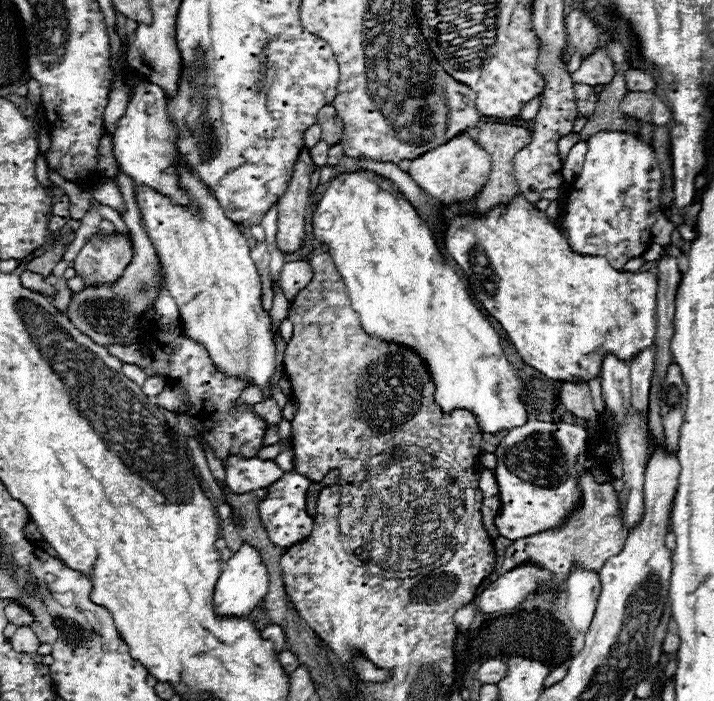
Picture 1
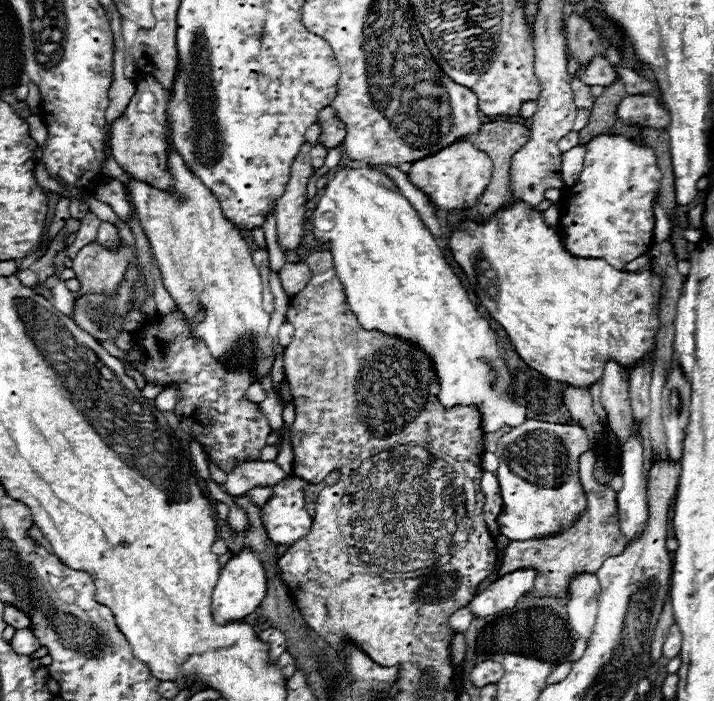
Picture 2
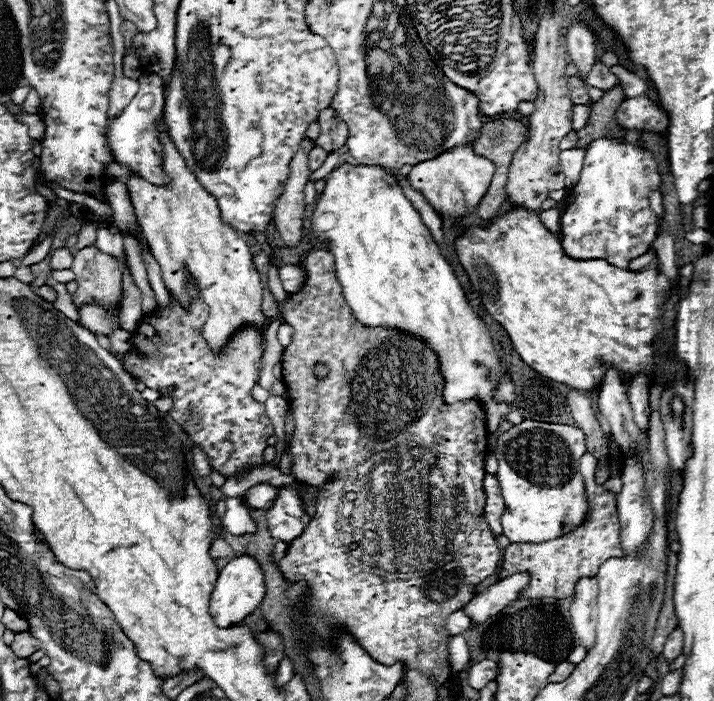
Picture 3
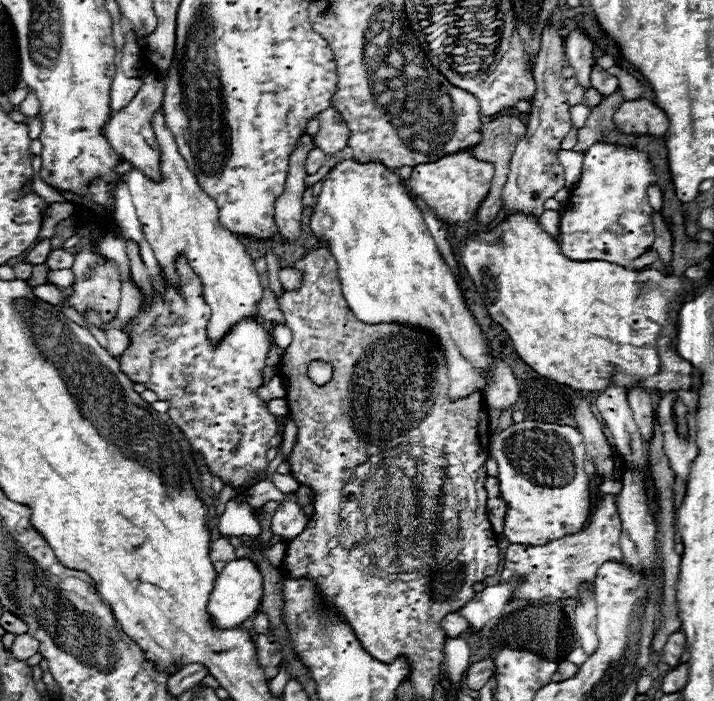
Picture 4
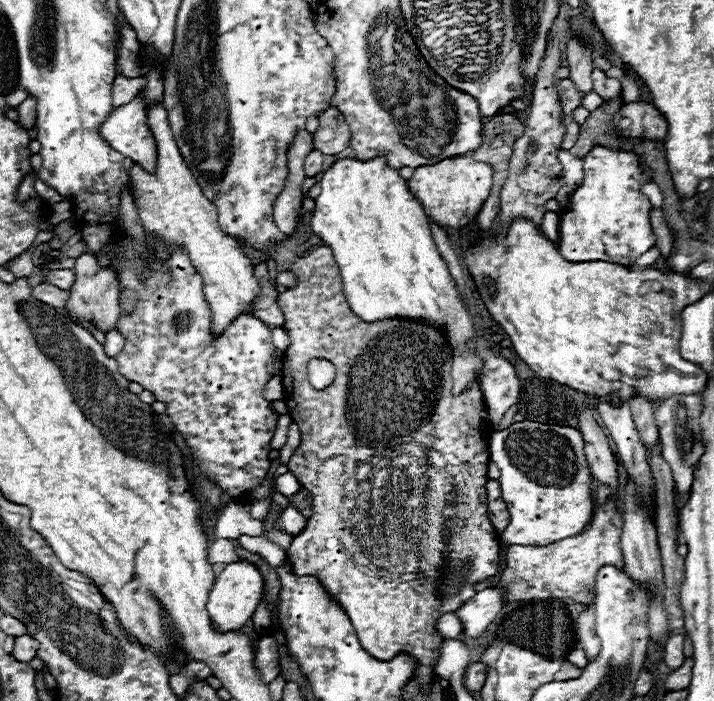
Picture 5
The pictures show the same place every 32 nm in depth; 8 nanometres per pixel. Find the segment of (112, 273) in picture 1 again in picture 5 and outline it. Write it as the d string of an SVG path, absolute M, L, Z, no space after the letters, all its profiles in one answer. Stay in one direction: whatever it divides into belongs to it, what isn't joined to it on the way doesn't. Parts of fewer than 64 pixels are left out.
M82 254L80 258L76 258L74 274L76 274L76 282L70 288L70 298L66 302L68 314L78 318L80 322L92 324L96 330L106 334L108 330L114 328L116 320L120 318L120 284L116 274L112 270L100 268L92 254Z

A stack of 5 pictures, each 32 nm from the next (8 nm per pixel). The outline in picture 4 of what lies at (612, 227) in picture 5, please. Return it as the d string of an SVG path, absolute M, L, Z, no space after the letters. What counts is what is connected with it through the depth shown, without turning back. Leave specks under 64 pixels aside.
M594 144L584 154L582 180L570 194L568 210L560 216L560 236L558 244L566 258L570 260L606 260L610 264L618 264L628 268L632 260L642 256L654 244L654 226L652 226L652 208L648 204L646 186L656 184L656 176L652 172L652 164L644 152L634 148L626 150L622 146L610 144Z

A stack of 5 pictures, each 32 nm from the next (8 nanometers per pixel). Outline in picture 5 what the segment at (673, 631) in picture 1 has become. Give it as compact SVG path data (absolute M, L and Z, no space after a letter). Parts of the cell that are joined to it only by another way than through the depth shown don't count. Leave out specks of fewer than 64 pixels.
M674 634L672 640L668 642L668 648L666 648L666 664L674 672L684 664L684 660L686 660L686 656L684 656L684 638L680 634Z

